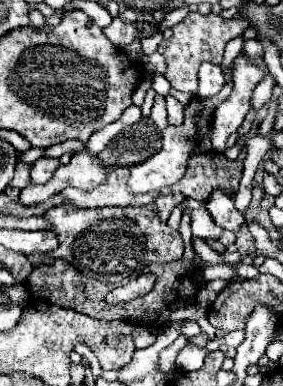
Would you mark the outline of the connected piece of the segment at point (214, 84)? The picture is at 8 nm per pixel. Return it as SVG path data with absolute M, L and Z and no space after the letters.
M203 61L199 65L199 91L197 91L199 97L217 95L221 91L223 83L225 83L225 79L223 79L223 71L219 65L209 63L209 61Z

